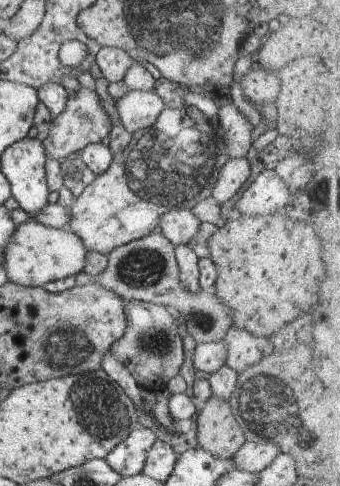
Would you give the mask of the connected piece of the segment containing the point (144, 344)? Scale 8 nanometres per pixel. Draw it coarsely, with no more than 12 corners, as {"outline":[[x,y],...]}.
{"outline":[[125,302],[126,333],[110,352],[157,393],[184,362],[178,317]]}

